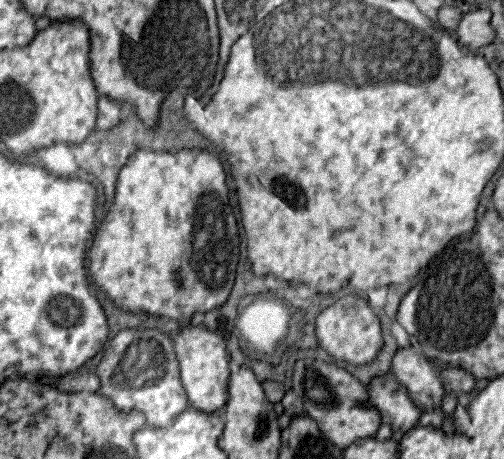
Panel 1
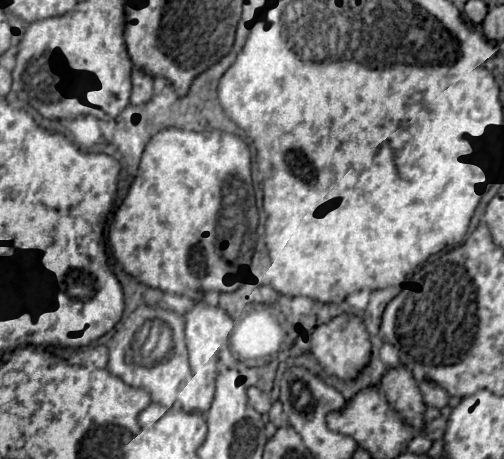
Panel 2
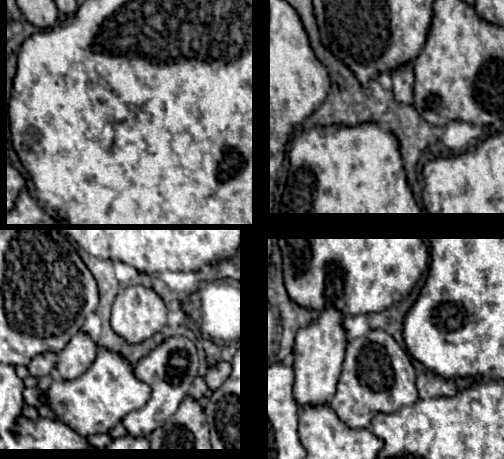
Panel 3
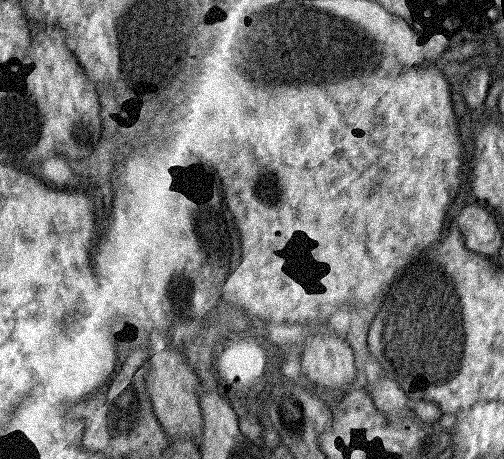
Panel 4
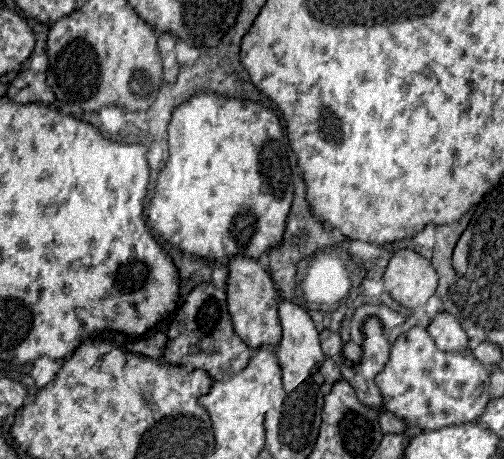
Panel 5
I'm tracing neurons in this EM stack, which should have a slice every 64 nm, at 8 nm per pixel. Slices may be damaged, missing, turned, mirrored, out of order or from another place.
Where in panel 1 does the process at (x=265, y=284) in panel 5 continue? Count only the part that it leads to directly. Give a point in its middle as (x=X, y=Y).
(x=203, y=365)

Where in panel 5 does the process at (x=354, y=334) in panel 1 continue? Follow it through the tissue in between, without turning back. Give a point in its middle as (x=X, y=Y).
(x=410, y=280)

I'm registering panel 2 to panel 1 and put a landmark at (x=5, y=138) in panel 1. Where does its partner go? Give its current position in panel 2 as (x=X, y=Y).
(x=37, y=110)

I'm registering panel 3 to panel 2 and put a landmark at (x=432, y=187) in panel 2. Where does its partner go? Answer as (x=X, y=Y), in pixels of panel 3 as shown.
(x=77, y=162)

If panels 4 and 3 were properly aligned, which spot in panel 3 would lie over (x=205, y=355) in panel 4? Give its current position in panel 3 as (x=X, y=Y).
(x=289, y=314)

